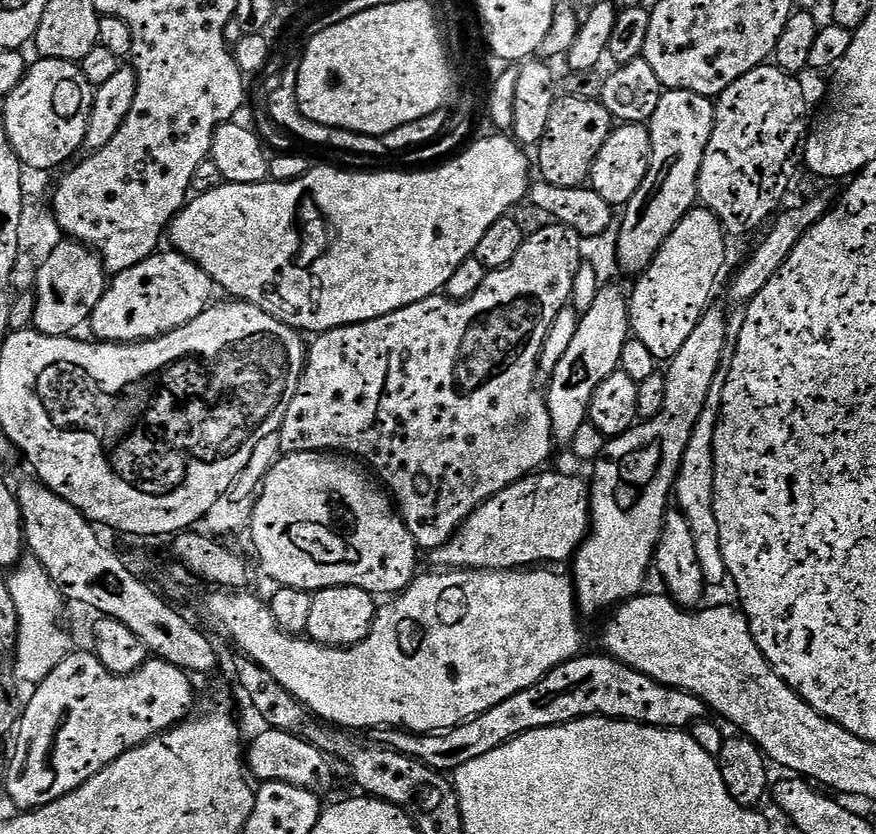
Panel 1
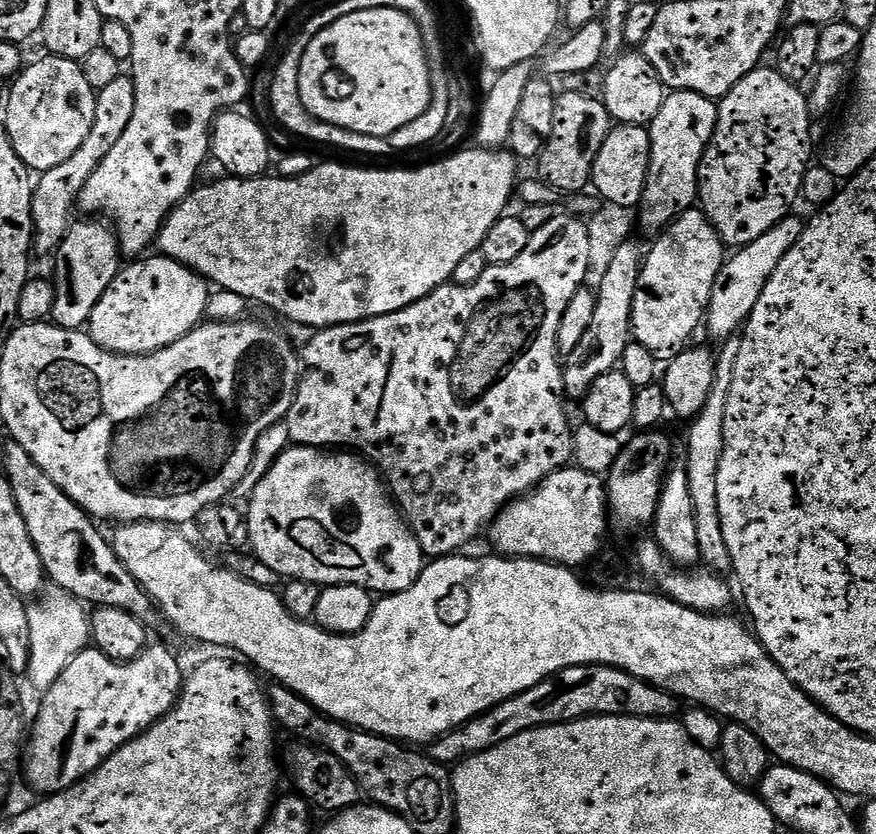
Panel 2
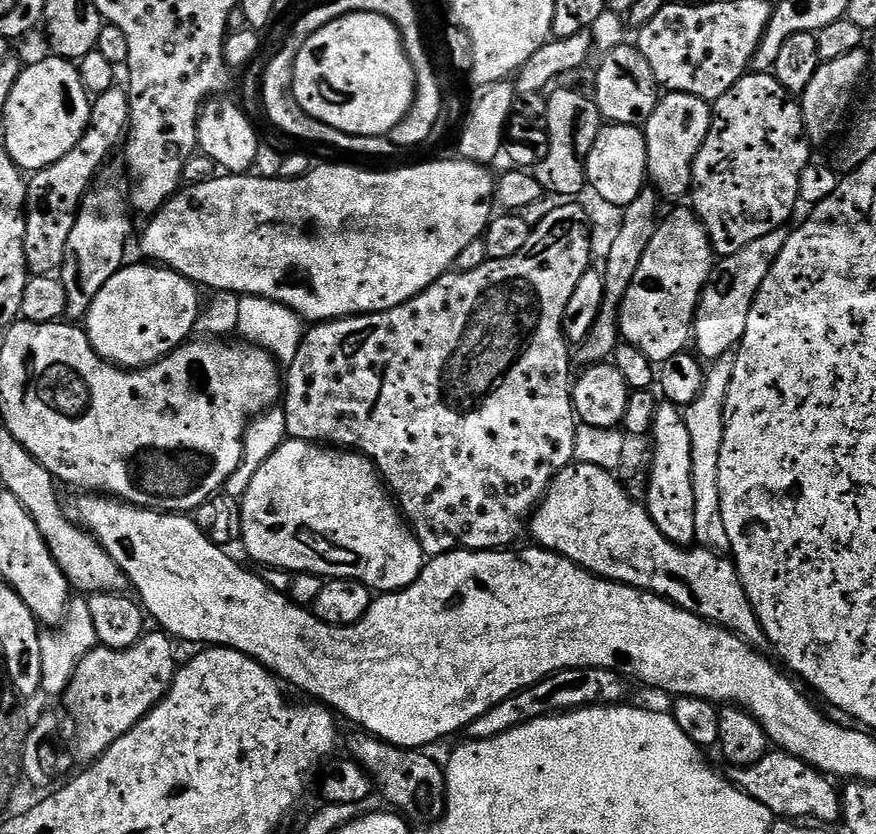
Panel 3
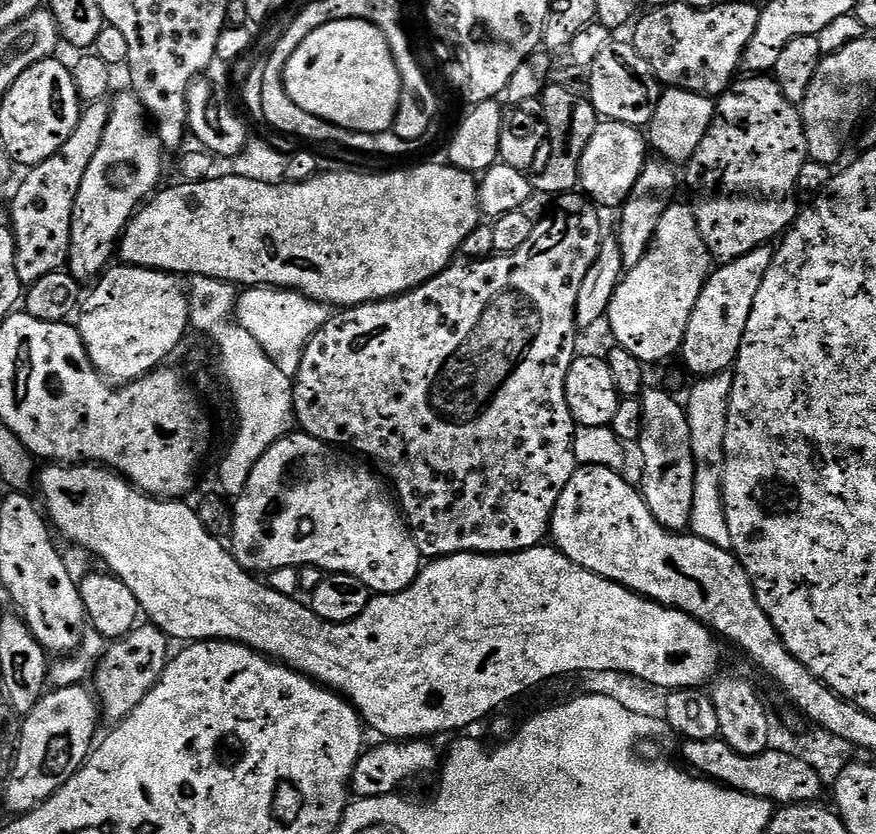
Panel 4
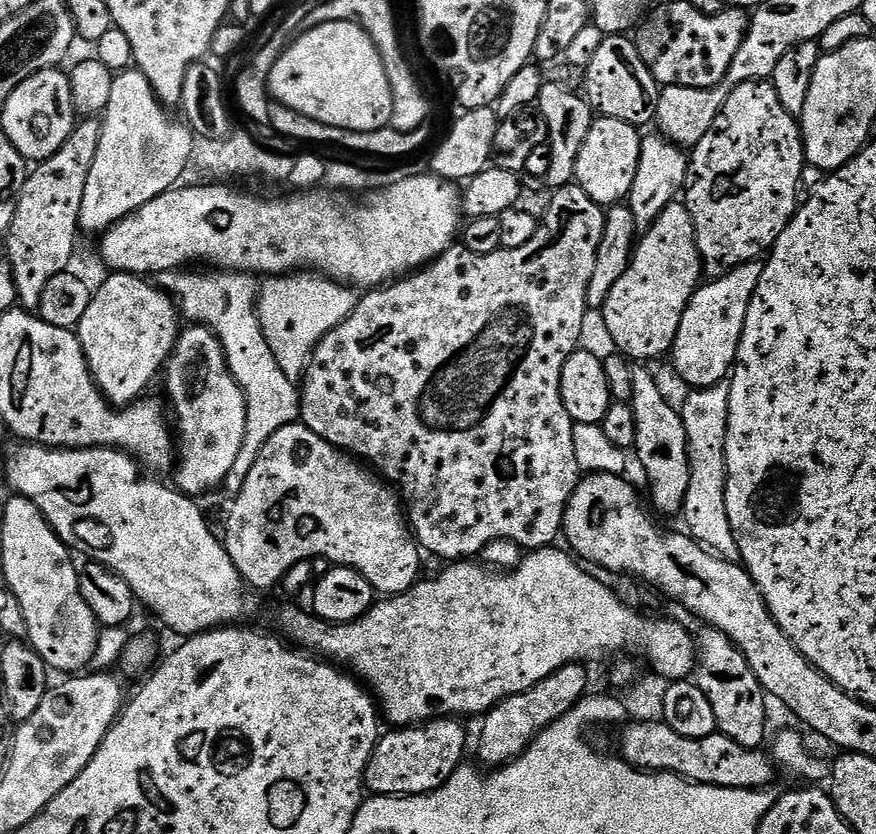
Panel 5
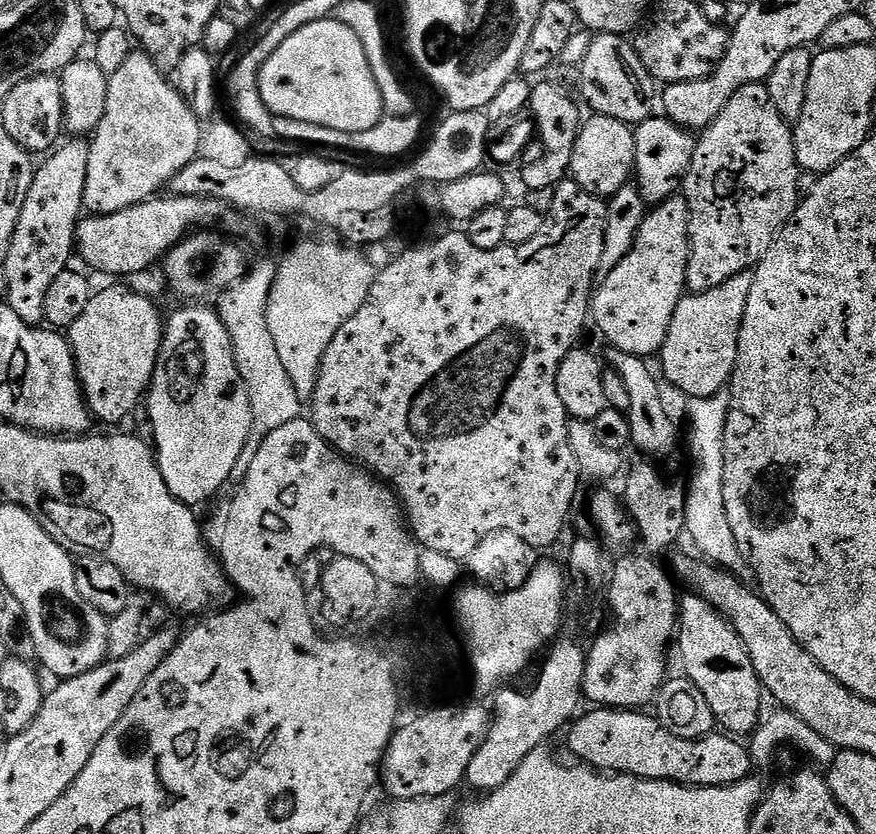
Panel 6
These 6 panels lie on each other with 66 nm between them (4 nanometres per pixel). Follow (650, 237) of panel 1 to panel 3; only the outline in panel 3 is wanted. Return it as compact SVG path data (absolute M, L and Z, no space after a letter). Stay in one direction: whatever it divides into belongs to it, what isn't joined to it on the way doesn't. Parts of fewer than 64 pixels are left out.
M668 92L656 102L654 114L650 114L642 131L648 151L648 180L661 197L689 195L692 186L692 163L706 142L712 125L712 104L694 94Z

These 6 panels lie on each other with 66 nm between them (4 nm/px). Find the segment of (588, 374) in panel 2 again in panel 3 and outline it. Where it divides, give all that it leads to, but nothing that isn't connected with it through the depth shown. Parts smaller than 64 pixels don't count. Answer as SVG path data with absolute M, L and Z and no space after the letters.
M648 186L638 194L638 198L634 198L634 202L630 202L628 208L624 209L624 221L618 238L615 239L609 256L602 260L604 273L602 310L598 314L590 334L584 339L584 343L575 349L574 360L577 365L598 364L607 361L615 353L617 343L621 339L618 313L626 298L626 290L630 290L630 282L634 282L634 274L638 274L638 262L642 262L642 254L646 254L646 246L650 246L650 238L654 238L656 233L658 217L661 215L660 203L662 200L655 187Z

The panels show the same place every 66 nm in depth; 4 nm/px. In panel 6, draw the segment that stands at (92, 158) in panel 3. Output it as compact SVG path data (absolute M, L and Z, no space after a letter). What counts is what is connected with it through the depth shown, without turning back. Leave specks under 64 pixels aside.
M84 138L68 139L72 140L65 139L47 157L49 160L45 162L44 168L37 167L33 171L32 185L28 187L22 202L14 238L10 238L10 250L2 266L4 284L8 287L8 307L18 314L18 318L22 318L22 322L33 326L45 323L47 291L51 283L69 267L68 259L74 256L76 248L76 229L85 211L84 191L90 144Z

